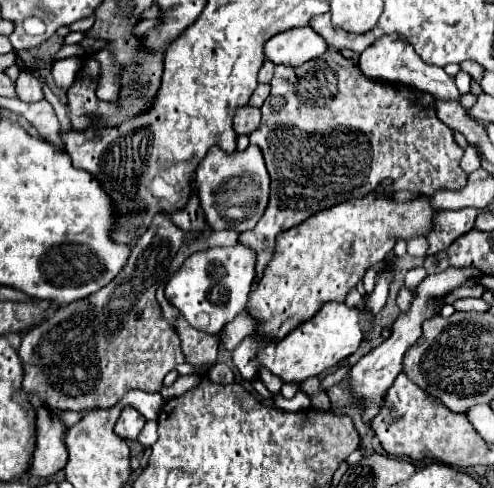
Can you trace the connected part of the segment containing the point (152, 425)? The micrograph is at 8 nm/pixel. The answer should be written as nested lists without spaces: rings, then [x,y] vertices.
[[[147,420],[137,440],[146,448],[151,447],[158,439],[158,423],[155,420]]]

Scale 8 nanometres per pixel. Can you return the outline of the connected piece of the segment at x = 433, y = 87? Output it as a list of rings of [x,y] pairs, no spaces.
[[[383,35],[379,41],[375,41],[371,47],[367,47],[361,57],[359,57],[359,67],[361,71],[371,77],[371,79],[381,79],[381,81],[399,81],[405,85],[413,85],[415,89],[431,93],[435,99],[445,99],[445,101],[461,101],[461,93],[455,85],[455,79],[449,77],[441,67],[435,65],[425,65],[413,47],[397,37],[397,35]]]

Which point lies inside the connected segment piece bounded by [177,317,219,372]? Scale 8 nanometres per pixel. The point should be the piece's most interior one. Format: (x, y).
(200, 349)

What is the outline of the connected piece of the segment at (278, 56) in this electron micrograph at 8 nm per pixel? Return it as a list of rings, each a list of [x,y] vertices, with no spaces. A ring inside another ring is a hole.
[[[309,27],[277,33],[265,45],[265,57],[277,65],[301,65],[327,51],[327,43]]]

